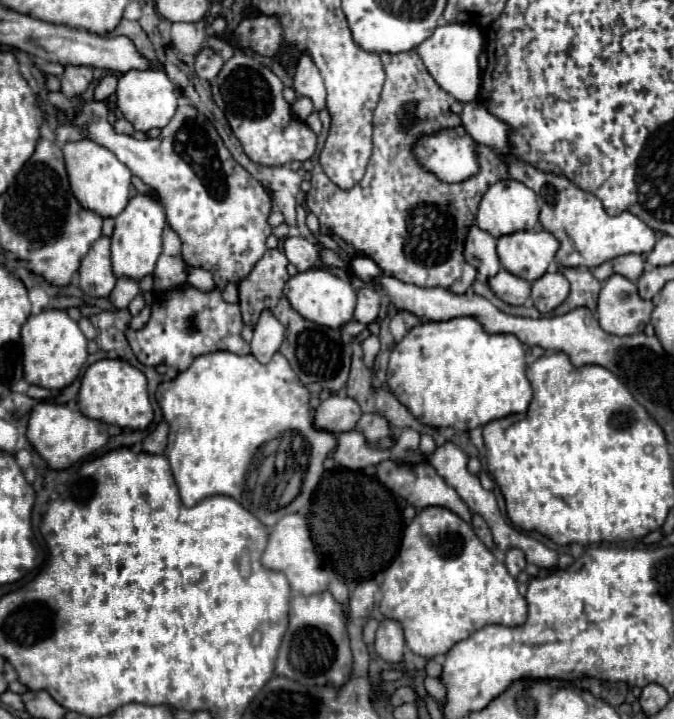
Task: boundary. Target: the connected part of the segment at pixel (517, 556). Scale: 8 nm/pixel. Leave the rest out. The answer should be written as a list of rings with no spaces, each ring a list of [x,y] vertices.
[[[513,548],[513,550],[509,550],[507,554],[505,554],[505,564],[507,564],[507,570],[509,570],[509,574],[511,576],[517,576],[523,568],[525,568],[525,554],[521,552],[521,550],[517,550],[517,548]]]

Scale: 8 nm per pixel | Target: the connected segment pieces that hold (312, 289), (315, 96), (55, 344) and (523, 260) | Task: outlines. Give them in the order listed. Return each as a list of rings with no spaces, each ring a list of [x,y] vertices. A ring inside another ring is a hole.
[[[311,268],[305,272],[299,272],[287,280],[285,286],[285,296],[289,298],[291,306],[307,320],[327,326],[327,328],[341,328],[347,322],[353,320],[353,310],[355,310],[355,300],[357,294],[351,286],[349,280],[335,276],[327,268]]]
[[[307,50],[301,52],[299,64],[297,64],[297,74],[293,78],[293,90],[299,96],[307,96],[315,104],[315,112],[325,108],[325,84],[319,74],[319,68],[307,54]]]
[[[43,310],[37,316],[31,314],[21,328],[21,344],[25,380],[49,390],[69,386],[79,376],[79,370],[87,360],[87,338],[65,310]]]
[[[521,230],[519,234],[497,238],[497,254],[503,268],[527,282],[547,272],[557,248],[557,238],[547,230]]]

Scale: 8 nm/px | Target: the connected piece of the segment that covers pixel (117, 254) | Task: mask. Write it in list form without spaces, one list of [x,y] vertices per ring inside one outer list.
[[[135,194],[127,208],[115,216],[115,230],[111,236],[111,264],[115,276],[127,276],[133,280],[141,280],[143,276],[151,274],[155,270],[157,258],[163,250],[163,228],[167,224],[163,204],[153,194]]]

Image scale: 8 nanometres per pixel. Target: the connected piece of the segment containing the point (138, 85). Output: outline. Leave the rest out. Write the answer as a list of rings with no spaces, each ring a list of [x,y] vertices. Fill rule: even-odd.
[[[163,68],[155,70],[129,70],[119,76],[117,108],[133,124],[135,130],[147,132],[151,128],[165,128],[177,110],[177,92]]]

